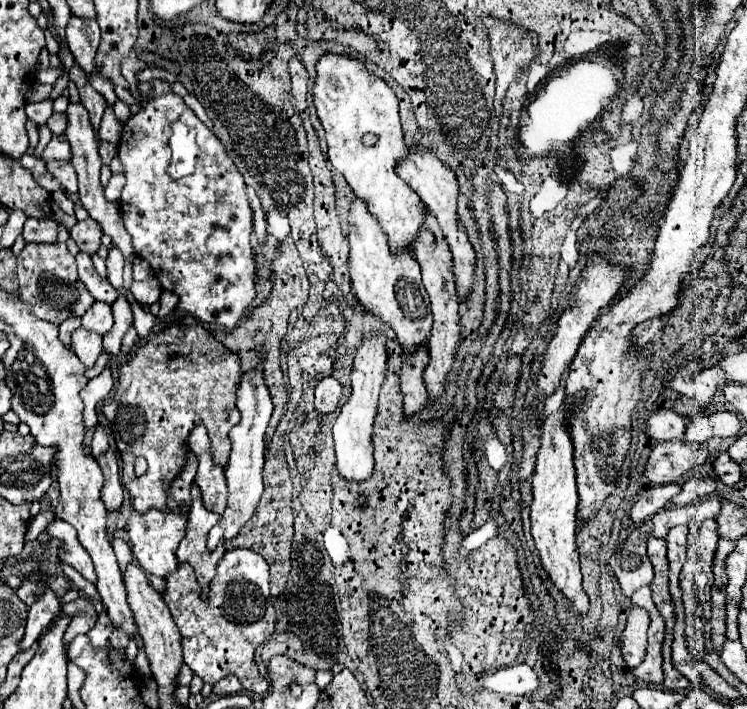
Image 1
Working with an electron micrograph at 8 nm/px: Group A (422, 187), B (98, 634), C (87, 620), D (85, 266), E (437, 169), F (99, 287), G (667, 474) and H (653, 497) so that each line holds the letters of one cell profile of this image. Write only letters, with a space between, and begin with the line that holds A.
A E
B
C
D F
G
H

